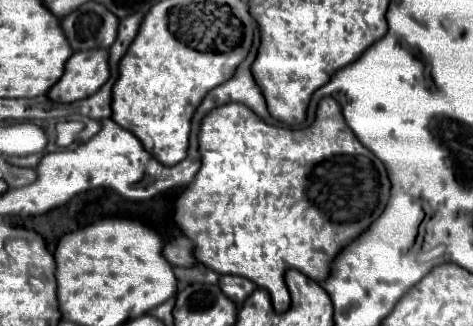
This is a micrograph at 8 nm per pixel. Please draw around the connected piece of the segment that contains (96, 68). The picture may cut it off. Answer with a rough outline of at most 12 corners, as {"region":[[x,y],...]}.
{"region":[[108,50],[76,52],[52,86],[52,100],[70,104],[110,78]]}

